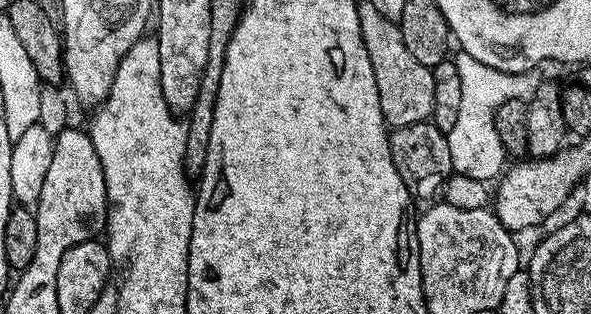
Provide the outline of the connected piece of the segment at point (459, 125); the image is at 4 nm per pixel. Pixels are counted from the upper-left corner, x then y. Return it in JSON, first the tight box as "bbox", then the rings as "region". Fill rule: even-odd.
{"bbox":[446,53,541,181],"region":[[[462,53],[456,54],[453,60],[461,77],[462,96],[457,121],[452,131],[446,134],[451,154],[451,170],[456,175],[491,181],[491,178],[494,180],[497,173],[504,170],[503,159],[508,158],[506,149],[501,145],[501,137],[497,137],[497,109],[505,105],[505,101],[530,100],[531,94],[539,88],[541,79],[534,72],[510,75],[504,71],[489,69],[489,65],[481,65],[481,61]]]}

